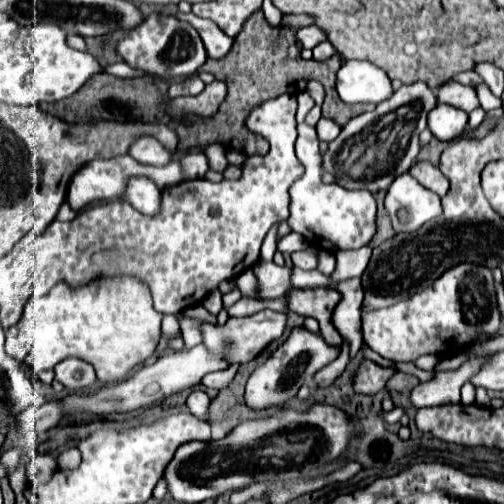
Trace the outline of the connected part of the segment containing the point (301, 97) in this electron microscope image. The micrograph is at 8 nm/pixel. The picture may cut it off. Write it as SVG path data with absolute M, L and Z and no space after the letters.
M306 91L297 95L297 101L298 108L296 112L296 121L305 122L305 116L307 116L307 112L309 112L309 110L315 106L315 102L311 100L311 96L309 96Z

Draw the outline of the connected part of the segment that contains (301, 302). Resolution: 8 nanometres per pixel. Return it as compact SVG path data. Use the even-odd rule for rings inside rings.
M291 288L285 296L287 296L287 308L291 312L297 312L301 316L315 316L319 320L325 342L341 350L343 338L331 324L333 310L337 302L341 300L339 292L327 290L327 288L317 288L317 290L293 290Z

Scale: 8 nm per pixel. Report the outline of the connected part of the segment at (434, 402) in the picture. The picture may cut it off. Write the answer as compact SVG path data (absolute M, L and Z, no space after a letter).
M471 358L459 370L441 372L441 374L435 374L435 378L431 382L421 382L411 392L411 398L409 398L411 408L421 410L421 408L433 408L433 406L441 406L441 404L459 402L461 386L467 382L467 376L471 376L471 372L475 372L475 368L479 368L479 364L483 364L483 360L487 360L487 358Z

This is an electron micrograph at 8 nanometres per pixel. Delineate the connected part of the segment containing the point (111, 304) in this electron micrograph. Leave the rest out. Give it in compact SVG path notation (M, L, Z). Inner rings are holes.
M95 280L95 282L87 284L87 288L77 288L77 290L67 288L67 284L57 284L47 296L43 296L43 298L31 298L31 300L25 304L25 310L23 310L23 316L21 316L19 324L15 324L13 328L9 328L9 330L5 332L5 338L7 338L7 340L5 340L5 352L7 352L11 358L15 358L17 362L27 364L35 374L41 374L41 372L45 372L45 370L53 370L61 360L65 360L65 358L69 358L69 356L75 356L75 358L81 358L81 360L93 364L99 382L101 382L103 386L111 386L111 384L117 384L117 382L125 380L127 374L129 374L137 364L143 364L143 362L155 352L155 348L159 346L159 340L161 340L161 334L163 334L163 332L161 332L161 318L163 318L163 314L155 312L153 302L151 302L151 294L147 292L147 288L143 288L143 284L139 284L139 280Z

